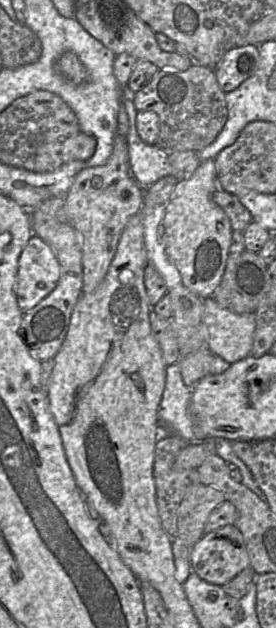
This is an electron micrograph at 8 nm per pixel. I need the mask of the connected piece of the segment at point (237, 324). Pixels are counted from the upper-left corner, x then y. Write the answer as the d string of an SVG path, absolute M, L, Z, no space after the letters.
M211 297L205 299L203 315L208 331L208 349L214 356L233 364L251 354L256 328L255 313L232 313Z

